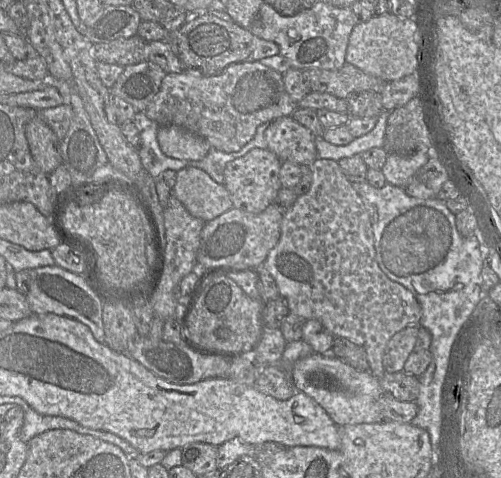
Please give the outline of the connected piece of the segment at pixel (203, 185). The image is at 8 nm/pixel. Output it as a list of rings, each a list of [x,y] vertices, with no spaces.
[[[186,166],[177,172],[172,195],[192,216],[205,222],[233,208],[225,186],[197,167]]]

